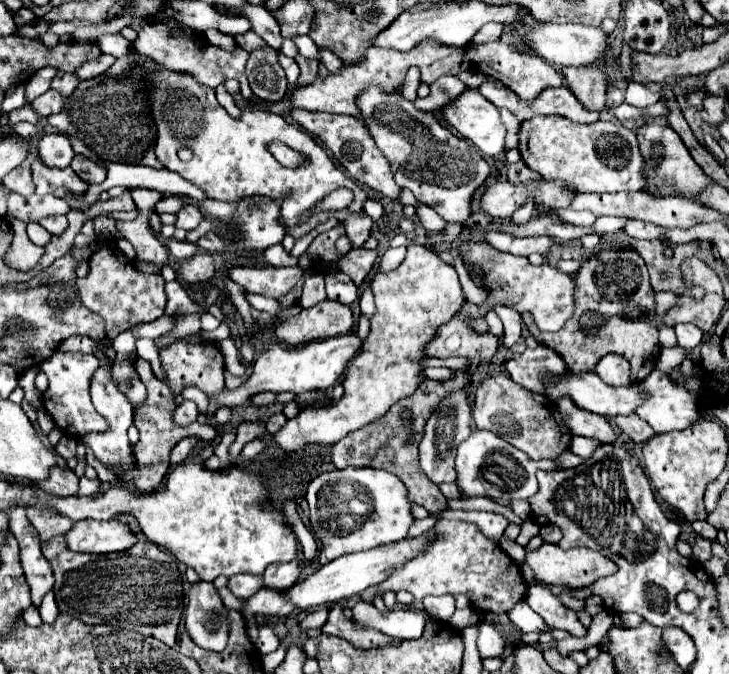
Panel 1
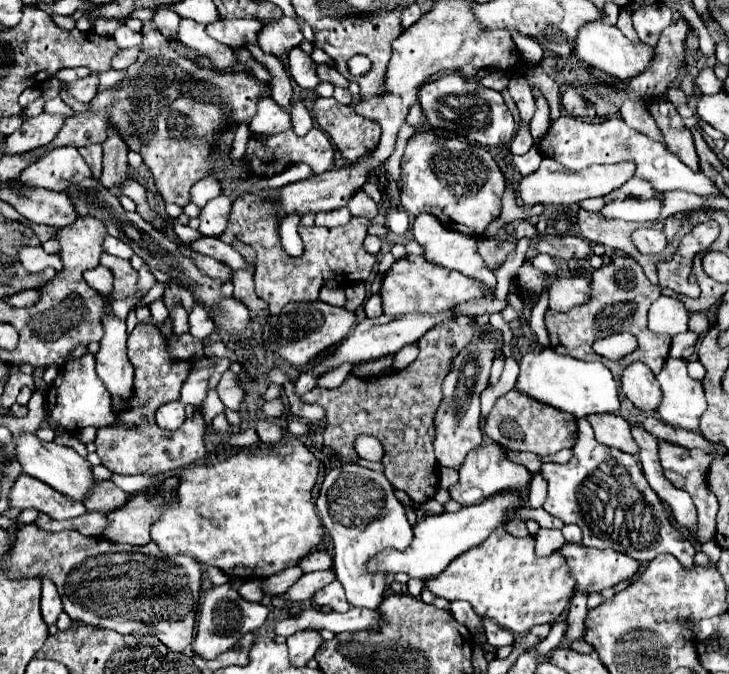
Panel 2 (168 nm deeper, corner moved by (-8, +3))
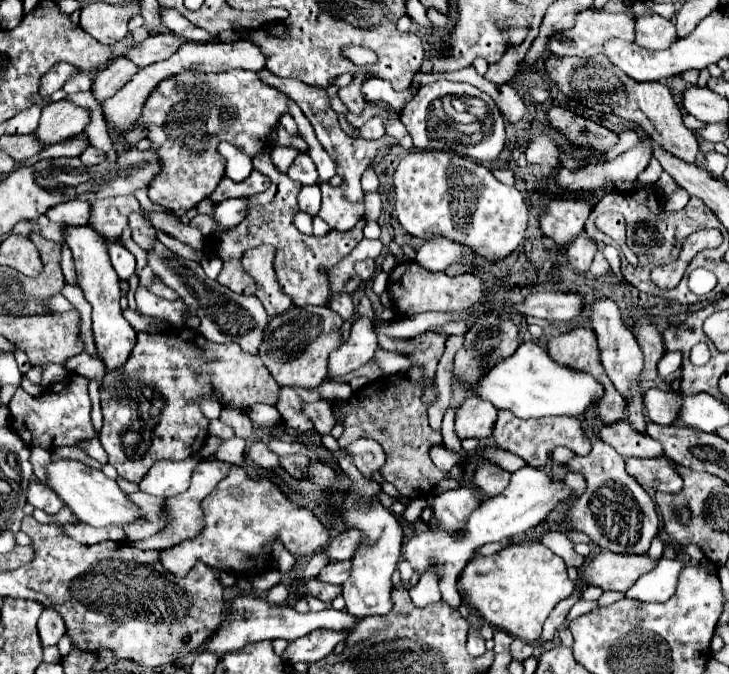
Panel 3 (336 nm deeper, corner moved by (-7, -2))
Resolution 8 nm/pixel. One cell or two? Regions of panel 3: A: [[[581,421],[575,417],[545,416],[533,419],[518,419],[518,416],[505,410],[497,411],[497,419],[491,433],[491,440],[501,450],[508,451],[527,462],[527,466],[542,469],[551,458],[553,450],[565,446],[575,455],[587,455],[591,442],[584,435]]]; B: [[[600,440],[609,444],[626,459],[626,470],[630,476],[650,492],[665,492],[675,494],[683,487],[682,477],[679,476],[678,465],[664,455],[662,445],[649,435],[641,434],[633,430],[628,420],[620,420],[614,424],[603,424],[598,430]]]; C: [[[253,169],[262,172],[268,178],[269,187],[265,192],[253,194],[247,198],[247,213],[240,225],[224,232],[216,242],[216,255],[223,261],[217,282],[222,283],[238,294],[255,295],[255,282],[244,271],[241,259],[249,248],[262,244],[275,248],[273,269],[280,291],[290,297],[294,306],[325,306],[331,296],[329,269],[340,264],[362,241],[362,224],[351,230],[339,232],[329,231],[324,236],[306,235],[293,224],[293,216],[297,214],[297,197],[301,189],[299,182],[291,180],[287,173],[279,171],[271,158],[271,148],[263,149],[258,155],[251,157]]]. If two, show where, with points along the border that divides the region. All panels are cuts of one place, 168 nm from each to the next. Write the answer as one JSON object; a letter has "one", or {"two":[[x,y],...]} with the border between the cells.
{"A":"one","B":{"two":[[663,455],[646,458],[633,456],[626,459]]},"C":"one"}

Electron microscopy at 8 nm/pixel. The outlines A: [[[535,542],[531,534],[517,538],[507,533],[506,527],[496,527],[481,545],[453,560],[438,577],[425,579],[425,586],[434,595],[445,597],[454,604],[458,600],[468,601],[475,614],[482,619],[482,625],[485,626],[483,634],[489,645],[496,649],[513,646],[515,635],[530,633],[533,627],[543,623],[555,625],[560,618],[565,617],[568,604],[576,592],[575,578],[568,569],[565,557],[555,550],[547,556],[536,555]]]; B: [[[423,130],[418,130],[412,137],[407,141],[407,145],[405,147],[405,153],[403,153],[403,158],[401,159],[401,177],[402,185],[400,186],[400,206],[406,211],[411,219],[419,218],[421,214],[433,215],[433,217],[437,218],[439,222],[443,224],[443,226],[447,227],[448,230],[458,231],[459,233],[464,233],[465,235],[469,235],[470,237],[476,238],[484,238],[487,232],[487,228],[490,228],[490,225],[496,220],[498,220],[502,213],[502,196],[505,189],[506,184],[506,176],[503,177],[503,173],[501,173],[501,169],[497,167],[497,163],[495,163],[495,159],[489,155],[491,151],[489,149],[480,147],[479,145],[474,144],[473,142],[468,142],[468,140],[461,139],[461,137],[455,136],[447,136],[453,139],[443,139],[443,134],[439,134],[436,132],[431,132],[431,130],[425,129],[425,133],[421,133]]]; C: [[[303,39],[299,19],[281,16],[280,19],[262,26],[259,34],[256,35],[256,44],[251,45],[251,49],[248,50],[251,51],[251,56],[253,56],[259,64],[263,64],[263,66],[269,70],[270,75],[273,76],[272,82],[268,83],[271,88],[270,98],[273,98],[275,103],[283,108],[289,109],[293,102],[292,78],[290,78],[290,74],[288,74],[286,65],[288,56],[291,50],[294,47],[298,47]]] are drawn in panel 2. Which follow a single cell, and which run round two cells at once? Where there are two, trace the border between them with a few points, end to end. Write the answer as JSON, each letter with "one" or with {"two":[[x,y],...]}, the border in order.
{"A":{"two":[[482,620],[491,618],[500,626],[510,630],[514,635]]},"B":"one","C":{"two":[[255,44],[264,53],[285,63]]}}

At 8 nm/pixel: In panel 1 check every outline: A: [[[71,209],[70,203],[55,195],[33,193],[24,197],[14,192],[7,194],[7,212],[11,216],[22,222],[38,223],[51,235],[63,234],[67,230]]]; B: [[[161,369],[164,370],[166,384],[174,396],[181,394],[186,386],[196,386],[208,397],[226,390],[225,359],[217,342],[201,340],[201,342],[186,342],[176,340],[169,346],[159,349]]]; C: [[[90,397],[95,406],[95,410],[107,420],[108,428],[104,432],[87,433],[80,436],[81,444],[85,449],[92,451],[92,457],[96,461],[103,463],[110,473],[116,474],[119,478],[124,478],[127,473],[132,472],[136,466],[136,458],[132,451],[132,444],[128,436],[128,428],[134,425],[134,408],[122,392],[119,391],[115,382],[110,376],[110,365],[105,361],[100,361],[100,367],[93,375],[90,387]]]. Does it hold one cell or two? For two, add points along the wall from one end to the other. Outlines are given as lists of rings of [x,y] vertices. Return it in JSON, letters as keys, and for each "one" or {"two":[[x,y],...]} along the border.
{"A":{"two":[[67,215],[46,216],[37,222]]},"B":"one","C":"one"}

